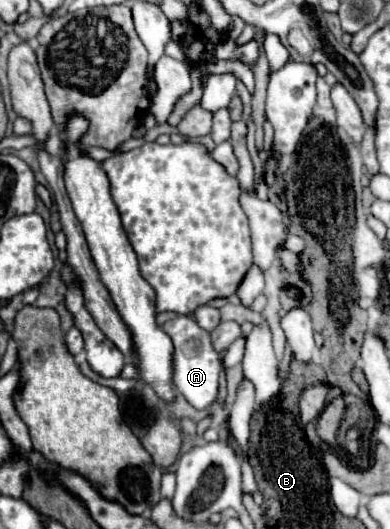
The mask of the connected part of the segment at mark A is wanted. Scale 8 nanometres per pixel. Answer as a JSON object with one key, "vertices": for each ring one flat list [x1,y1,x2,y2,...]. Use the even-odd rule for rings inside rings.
{"vertices":[[175,317,161,327,173,341,173,385,175,389,197,409,207,409,217,399,217,385,221,373,221,361,215,353,209,333,197,325,193,317]]}

